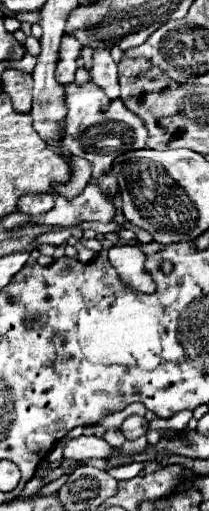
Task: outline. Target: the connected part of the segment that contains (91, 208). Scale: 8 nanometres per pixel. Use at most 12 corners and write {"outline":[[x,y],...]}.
{"outline":[[94,181],[72,201],[56,195],[52,211],[32,221],[74,227],[108,223],[114,199]]}

